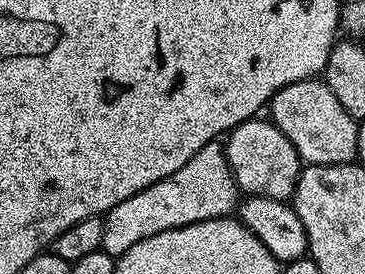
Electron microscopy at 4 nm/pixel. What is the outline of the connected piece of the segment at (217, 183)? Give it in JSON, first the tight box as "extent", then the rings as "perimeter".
{"extent":[101,140,238,256],"perimeter":[[[214,140],[203,144],[203,148],[199,148],[199,152],[195,152],[179,172],[171,172],[171,176],[151,184],[151,188],[143,188],[143,192],[135,192],[135,196],[127,196],[127,200],[115,204],[115,208],[111,208],[103,218],[105,235],[101,249],[107,254],[120,256],[127,252],[127,248],[135,248],[135,244],[159,236],[159,232],[203,220],[228,218],[238,206],[237,181],[229,167],[224,145]]]}

